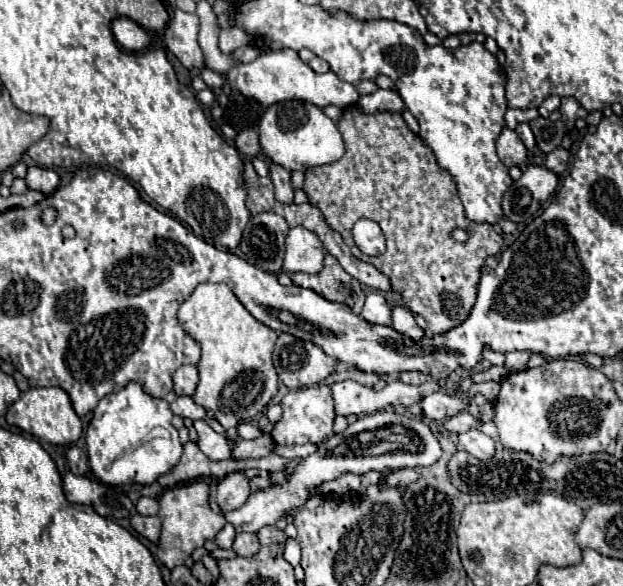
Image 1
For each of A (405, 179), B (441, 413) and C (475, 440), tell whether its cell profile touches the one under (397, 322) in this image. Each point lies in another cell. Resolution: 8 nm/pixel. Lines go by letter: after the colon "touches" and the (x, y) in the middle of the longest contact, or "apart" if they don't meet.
A: touches (409, 309)
B: apart
C: apart

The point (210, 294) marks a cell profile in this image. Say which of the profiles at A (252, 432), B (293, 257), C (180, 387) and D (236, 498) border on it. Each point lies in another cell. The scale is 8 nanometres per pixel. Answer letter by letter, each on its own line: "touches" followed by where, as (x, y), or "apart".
A: touches (245, 421)
B: apart
C: touches (197, 380)
D: apart

